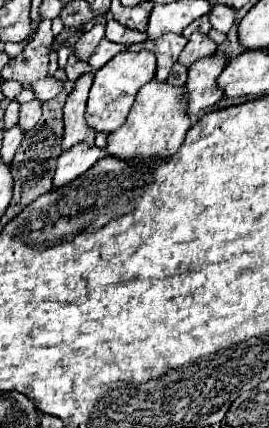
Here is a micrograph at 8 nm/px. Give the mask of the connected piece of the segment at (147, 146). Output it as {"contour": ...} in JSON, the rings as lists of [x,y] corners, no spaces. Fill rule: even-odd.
{"contour":[[[150,81],[146,83],[132,105],[132,111],[122,127],[108,133],[108,145],[104,147],[106,155],[114,155],[122,161],[134,159],[166,159],[174,155],[184,141],[186,131],[190,129],[190,117],[182,115],[182,87],[172,87],[168,83]]]}

